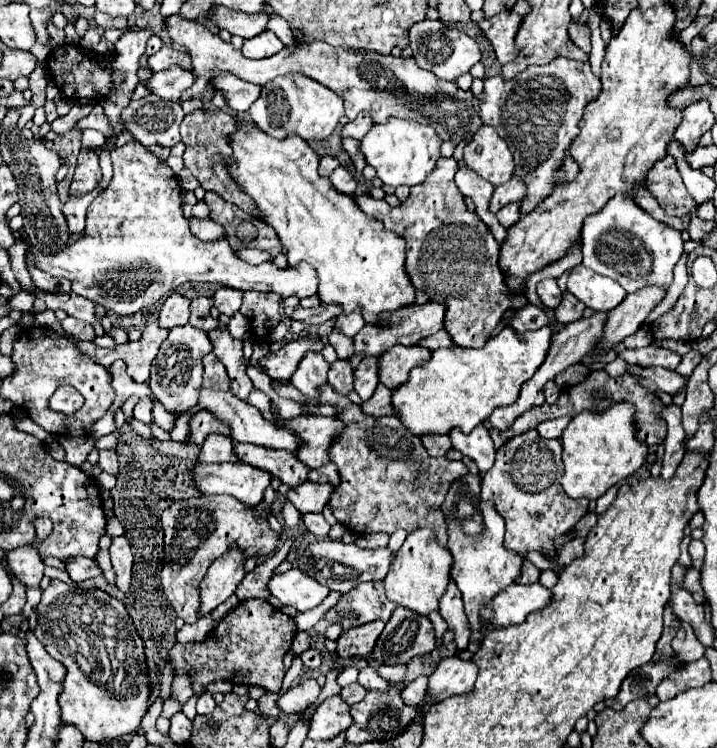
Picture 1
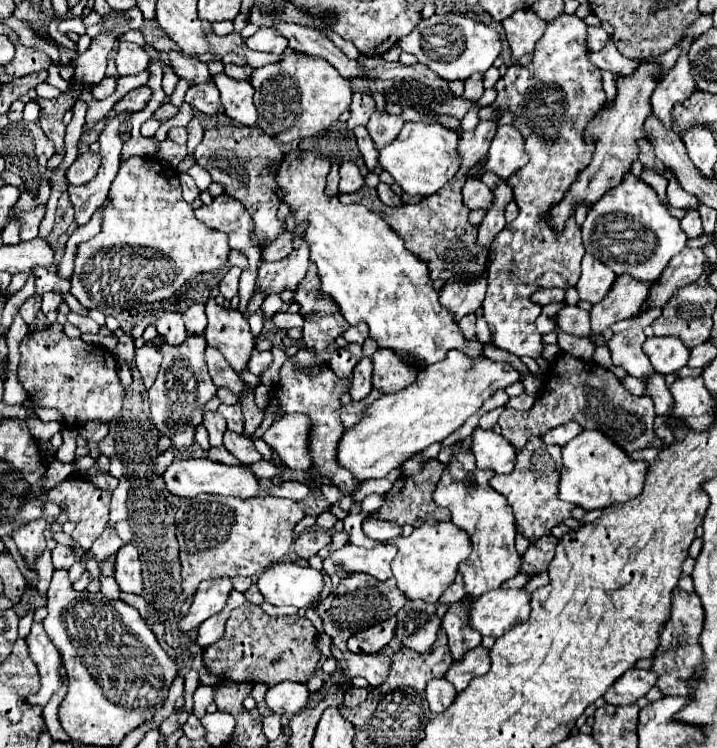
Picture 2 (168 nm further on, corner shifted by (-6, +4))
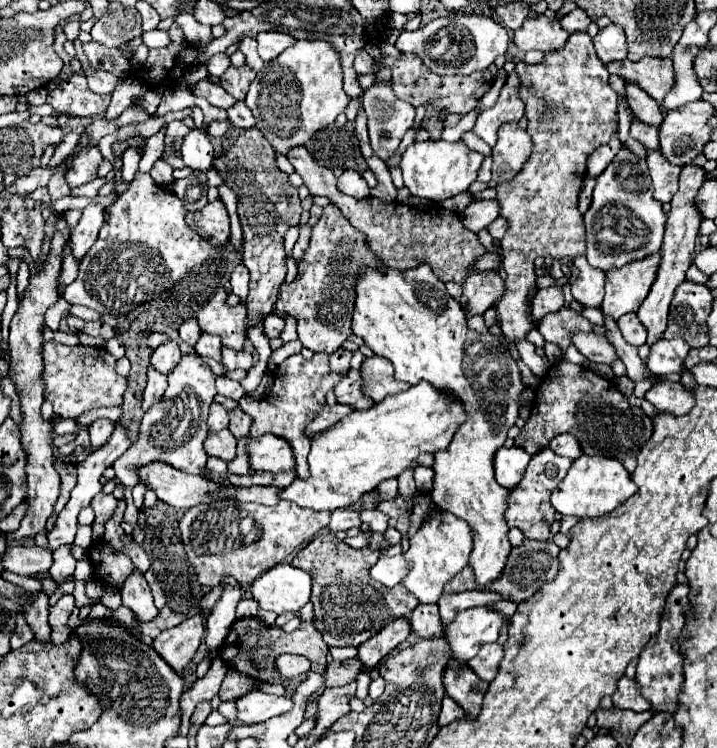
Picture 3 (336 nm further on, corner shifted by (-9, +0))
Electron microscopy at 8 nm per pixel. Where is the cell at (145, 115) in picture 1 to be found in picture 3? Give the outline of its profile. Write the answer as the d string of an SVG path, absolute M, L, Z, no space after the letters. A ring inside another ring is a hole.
M190 129L190 133L182 139L182 159L188 167L204 173L212 167L214 149L202 129Z

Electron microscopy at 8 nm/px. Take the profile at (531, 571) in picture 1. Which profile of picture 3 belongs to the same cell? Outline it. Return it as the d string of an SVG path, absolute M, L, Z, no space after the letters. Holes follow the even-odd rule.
M478 589L462 591L462 593L456 593L456 595L444 593L444 597L438 601L442 623L444 625L450 625L450 621L454 621L454 617L460 611L468 609L468 607L474 607L474 605L492 605L492 603L498 603L502 599L504 597L500 593L494 593L494 591L478 591Z

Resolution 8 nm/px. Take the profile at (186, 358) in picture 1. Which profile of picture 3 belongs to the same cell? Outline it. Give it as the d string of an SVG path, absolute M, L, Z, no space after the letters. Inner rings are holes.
M188 353L188 355L182 355L182 361L170 371L168 375L168 389L166 393L162 395L162 399L158 403L154 403L146 413L144 413L144 419L142 419L142 425L140 425L140 437L138 441L122 455L124 461L128 463L134 463L134 465L146 465L146 463L152 463L152 461L164 461L180 471L186 471L186 473L200 473L204 475L204 467L206 467L206 451L202 449L202 441L206 439L208 435L208 425L206 425L206 417L208 417L208 407L212 405L214 401L214 395L216 395L216 387L214 387L214 379L216 375L212 373L212 369L194 353Z

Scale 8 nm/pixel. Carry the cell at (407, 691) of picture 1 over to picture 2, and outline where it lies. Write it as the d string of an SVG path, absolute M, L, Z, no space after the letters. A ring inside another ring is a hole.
M439 679L439 681L431 681L431 685L427 685L425 697L427 697L433 713L443 713L457 697L457 689L447 679Z

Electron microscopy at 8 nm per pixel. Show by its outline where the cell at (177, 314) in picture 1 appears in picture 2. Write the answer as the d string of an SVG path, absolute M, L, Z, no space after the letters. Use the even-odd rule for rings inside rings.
M175 311L163 313L163 317L155 323L155 329L157 329L157 335L163 339L163 343L167 345L181 345L187 337L187 331L183 329L181 313L175 313Z

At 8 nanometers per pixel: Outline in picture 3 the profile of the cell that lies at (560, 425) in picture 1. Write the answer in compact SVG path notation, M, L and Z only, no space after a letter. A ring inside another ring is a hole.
M560 433L558 437L554 437L554 441L550 441L550 449L556 455L568 457L568 459L576 459L582 455L582 449L572 433Z

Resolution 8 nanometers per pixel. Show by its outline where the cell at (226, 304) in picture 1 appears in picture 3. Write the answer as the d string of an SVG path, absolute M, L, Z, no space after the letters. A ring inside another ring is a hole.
M238 265L232 275L230 275L230 285L232 285L232 293L238 295L240 299L246 297L248 293L248 273L246 273L246 267L244 265Z

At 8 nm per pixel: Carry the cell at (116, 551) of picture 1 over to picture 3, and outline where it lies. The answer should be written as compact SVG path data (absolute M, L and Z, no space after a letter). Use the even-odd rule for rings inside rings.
M134 569L130 573L130 577L126 579L126 585L122 585L120 589L120 595L122 595L122 603L134 611L136 619L152 621L158 615L158 609L154 607L150 585L142 571Z

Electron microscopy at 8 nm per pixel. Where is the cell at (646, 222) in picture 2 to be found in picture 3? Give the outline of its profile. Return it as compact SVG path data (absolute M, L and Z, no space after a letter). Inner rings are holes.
M622 149L596 181L592 205L584 215L588 263L608 271L610 267L618 269L630 261L640 261L650 253L658 253L664 237L666 215L662 203L652 195L654 189L646 161L636 157L632 151Z

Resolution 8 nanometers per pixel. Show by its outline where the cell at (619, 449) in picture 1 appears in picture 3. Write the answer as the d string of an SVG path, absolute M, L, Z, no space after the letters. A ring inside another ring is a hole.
M582 455L578 457L564 481L556 487L552 493L552 507L562 515L576 515L576 517L600 517L604 513L614 511L618 505L622 505L630 495L634 495L638 487L634 485L630 473L624 469L624 465L616 459L608 457L590 457Z

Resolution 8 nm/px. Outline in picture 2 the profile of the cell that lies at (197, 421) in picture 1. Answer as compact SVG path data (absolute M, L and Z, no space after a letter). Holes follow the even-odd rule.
M221 405L217 411L227 419L227 429L231 429L235 433L243 433L241 405Z

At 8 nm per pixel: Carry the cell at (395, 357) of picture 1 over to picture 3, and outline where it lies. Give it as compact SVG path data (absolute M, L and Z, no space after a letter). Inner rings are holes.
M378 355L366 359L360 371L362 371L362 377L364 377L364 393L374 403L380 403L386 395L394 395L394 393L406 391L410 387L406 383L396 381L392 363L378 357Z

